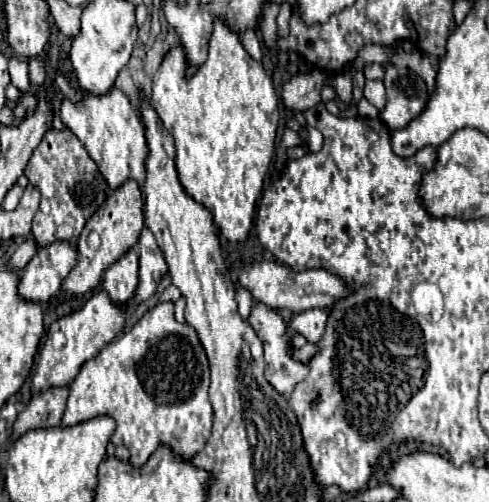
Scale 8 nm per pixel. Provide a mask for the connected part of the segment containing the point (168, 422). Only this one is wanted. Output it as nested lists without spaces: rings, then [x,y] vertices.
[[[160,302],[156,308],[148,310],[128,332],[106,344],[98,356],[82,364],[80,374],[70,384],[68,408],[62,414],[62,426],[76,426],[96,416],[114,418],[116,430],[112,434],[112,444],[126,446],[130,450],[128,462],[134,468],[144,466],[160,446],[168,446],[178,458],[190,460],[204,448],[212,430],[208,384],[208,360],[204,360],[204,348],[196,338],[196,332],[188,324],[176,322],[172,302]]]

